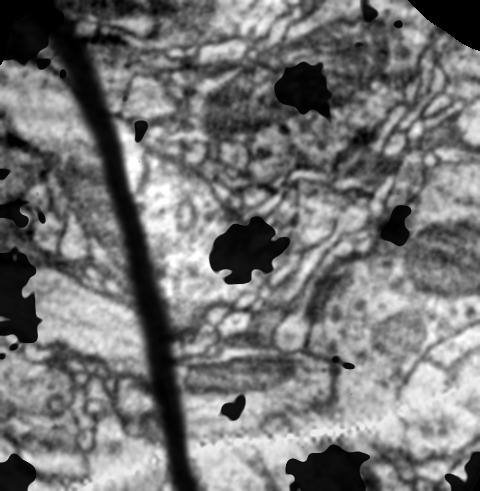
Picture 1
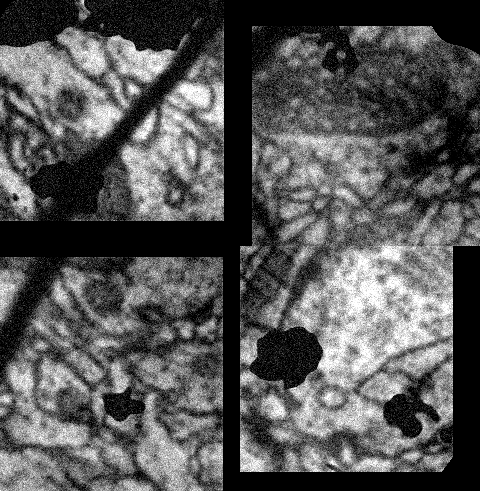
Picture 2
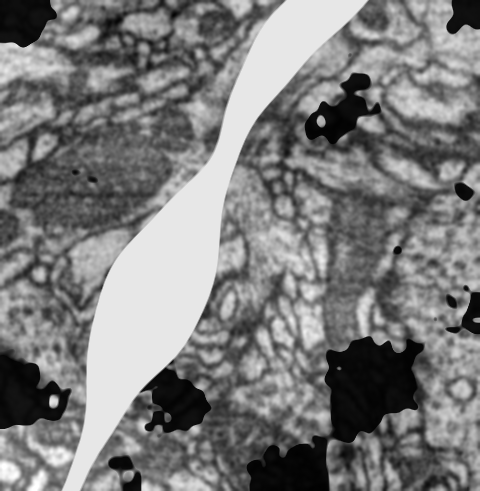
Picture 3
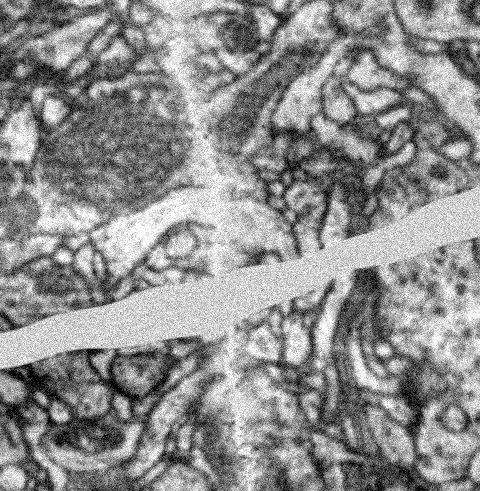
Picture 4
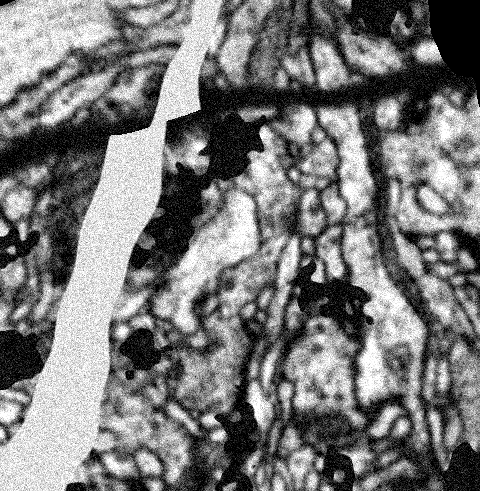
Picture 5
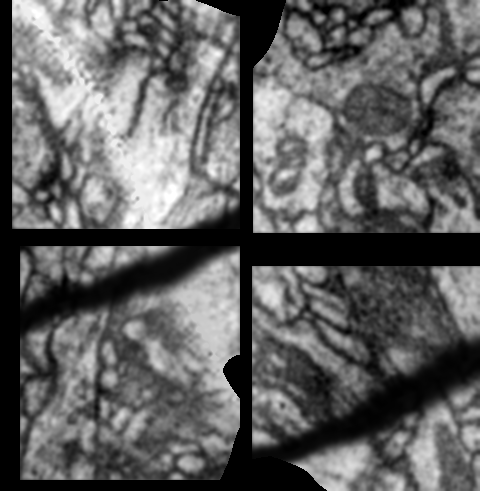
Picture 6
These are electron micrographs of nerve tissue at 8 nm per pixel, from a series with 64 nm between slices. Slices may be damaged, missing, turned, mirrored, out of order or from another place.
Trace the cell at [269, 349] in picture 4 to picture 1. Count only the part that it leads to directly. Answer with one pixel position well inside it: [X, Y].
[253, 194]

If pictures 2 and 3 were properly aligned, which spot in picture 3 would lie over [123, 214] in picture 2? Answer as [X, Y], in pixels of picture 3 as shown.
[155, 176]

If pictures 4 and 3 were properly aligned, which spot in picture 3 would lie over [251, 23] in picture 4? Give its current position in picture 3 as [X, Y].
[231, 11]

